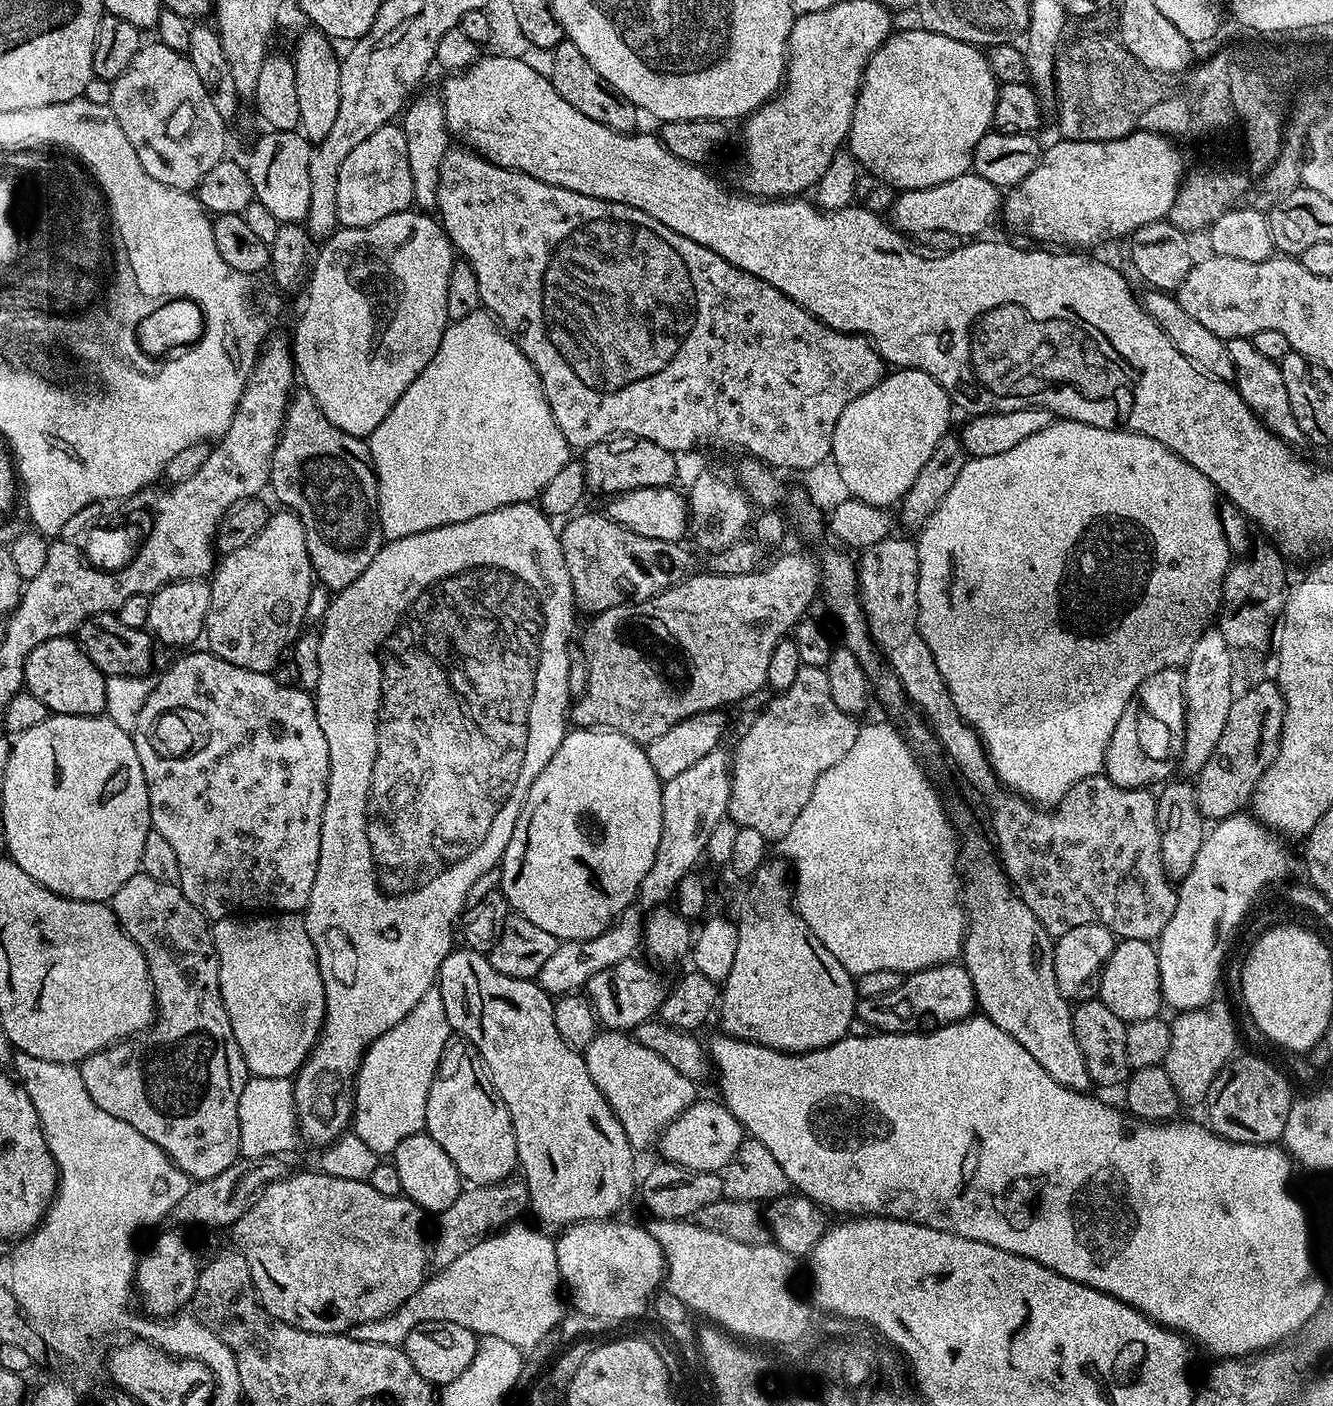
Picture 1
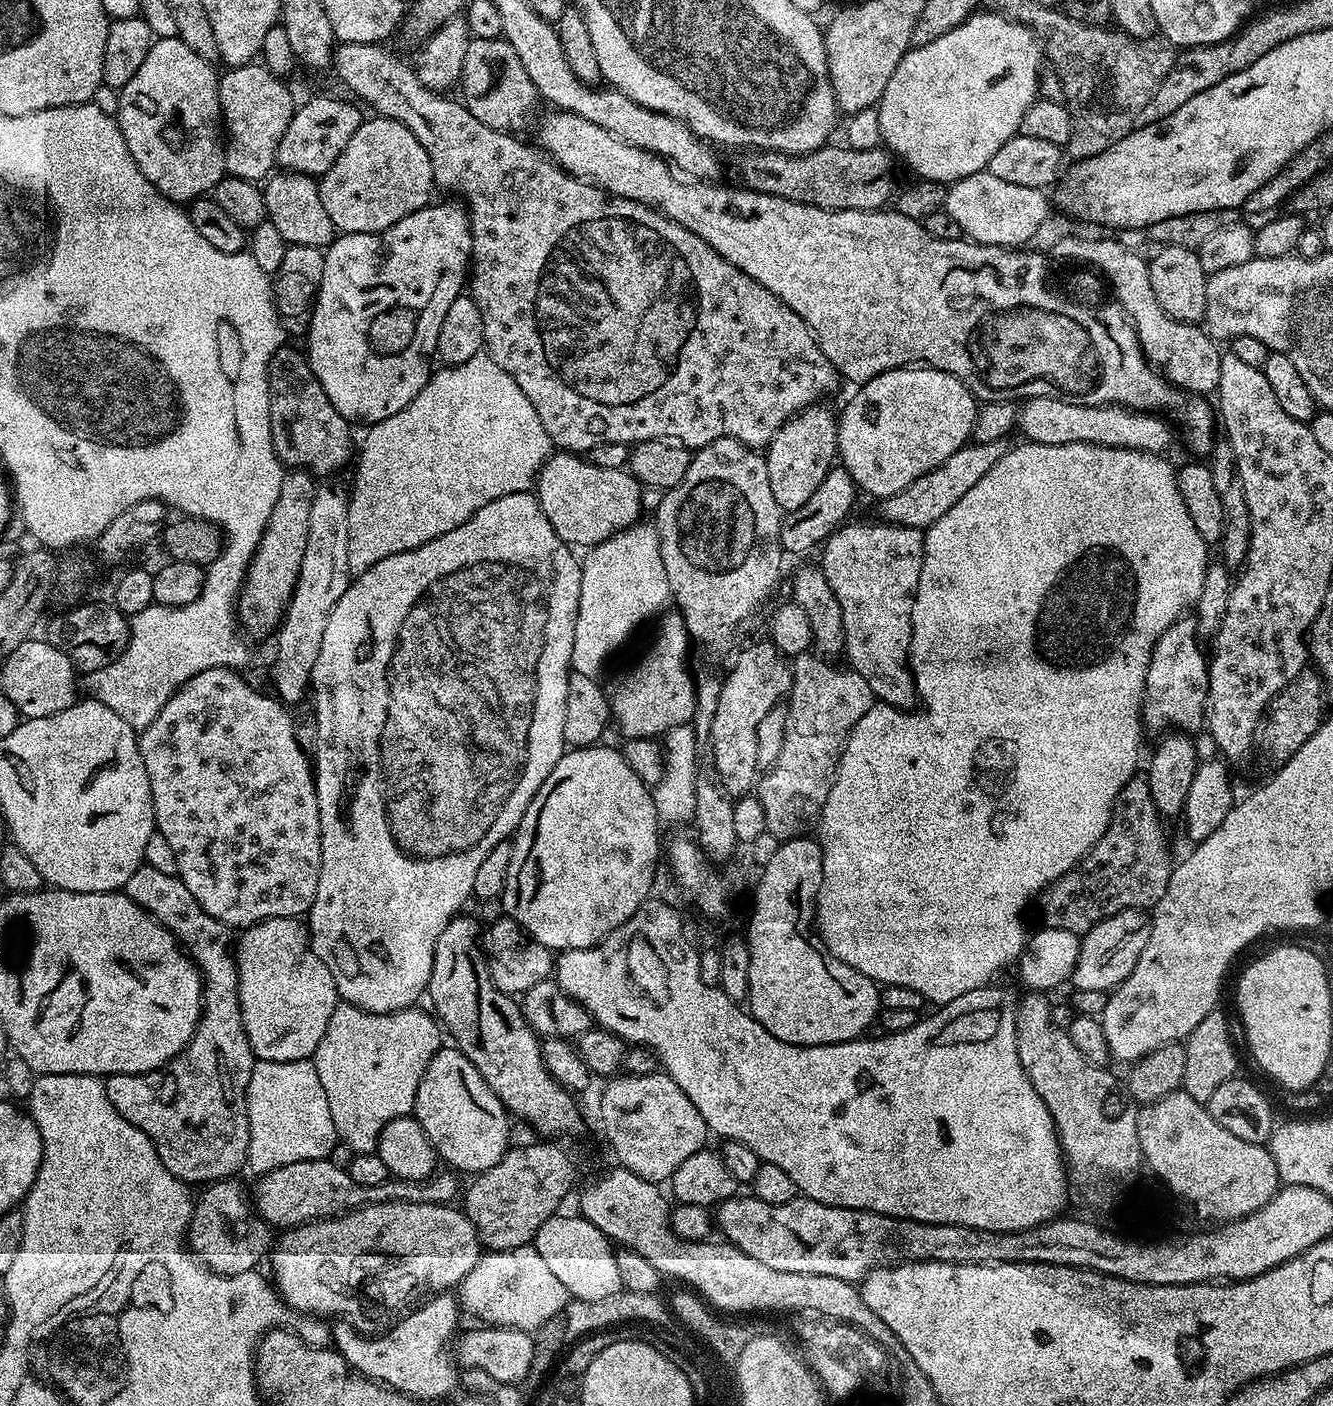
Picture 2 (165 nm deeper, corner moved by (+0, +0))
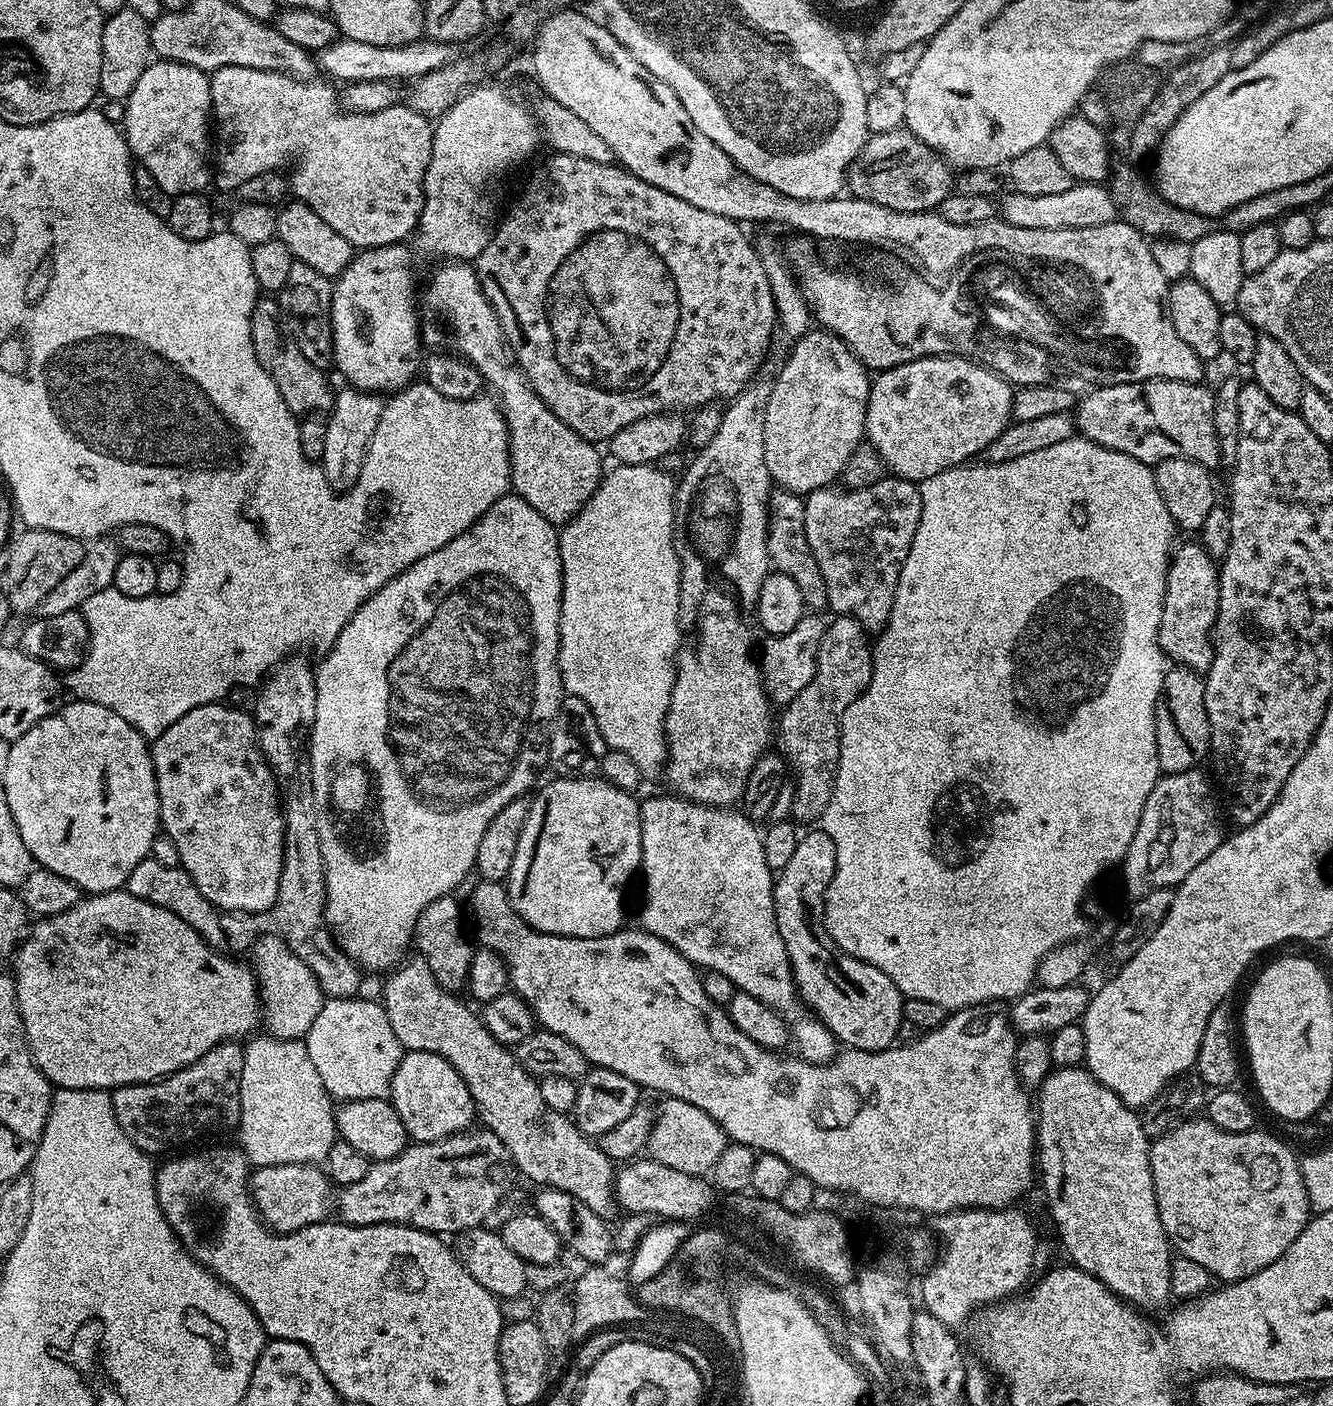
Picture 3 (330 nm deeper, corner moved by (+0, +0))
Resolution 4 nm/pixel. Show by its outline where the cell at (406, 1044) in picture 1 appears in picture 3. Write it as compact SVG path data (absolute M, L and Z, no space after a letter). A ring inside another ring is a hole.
M361 998L325 999L304 1039L328 1095L340 1102L385 1099L392 1090L394 1070L398 1070L406 1051L394 1035L383 1003Z

